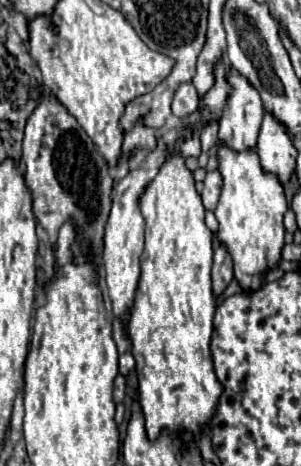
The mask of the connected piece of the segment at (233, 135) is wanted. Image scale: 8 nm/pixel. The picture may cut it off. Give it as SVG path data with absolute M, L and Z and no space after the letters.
M228 65L226 81L232 91L226 97L220 117L220 141L228 141L232 149L254 149L258 129L264 117L260 93L250 85L246 77Z

